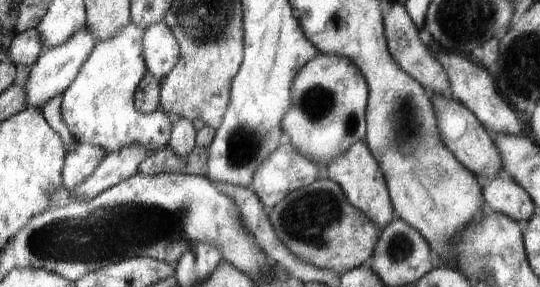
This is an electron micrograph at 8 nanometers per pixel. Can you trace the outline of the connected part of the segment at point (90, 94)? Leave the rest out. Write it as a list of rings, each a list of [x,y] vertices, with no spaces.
[[[131,23],[124,32],[120,32],[112,40],[98,42],[94,51],[88,56],[87,63],[83,65],[78,78],[63,93],[62,118],[73,138],[80,140],[81,144],[102,146],[107,154],[120,152],[123,148],[132,148],[132,146],[140,146],[150,154],[169,146],[174,125],[170,122],[168,114],[162,109],[152,113],[139,112],[135,104],[138,87],[143,83],[144,76],[148,72],[143,57],[143,37],[143,29]]]

